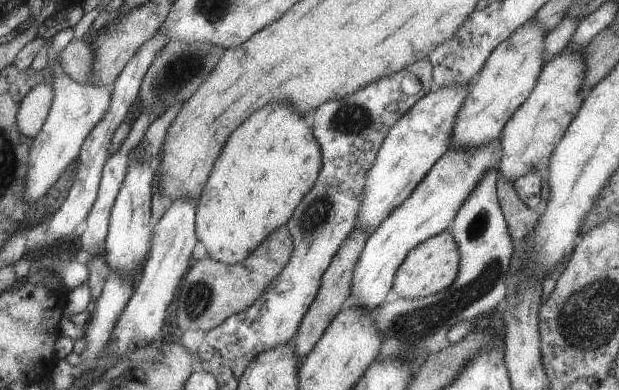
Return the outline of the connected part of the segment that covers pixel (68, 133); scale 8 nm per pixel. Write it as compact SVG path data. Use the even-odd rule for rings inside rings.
M63 73L57 79L53 80L54 97L52 105L41 131L32 138L29 149L29 161L27 165L27 175L25 175L25 201L37 201L43 195L53 188L53 183L63 175L63 171L71 165L80 155L80 148L85 142L85 139L91 134L91 131L97 126L97 123L103 119L103 115L109 110L111 103L111 88L100 85L81 85L76 83Z

